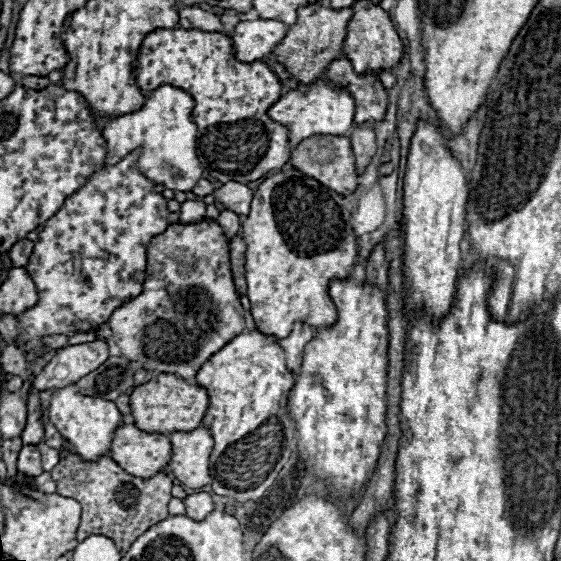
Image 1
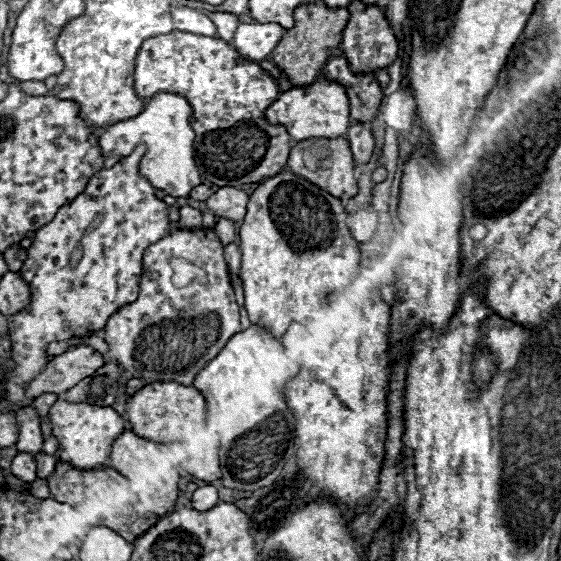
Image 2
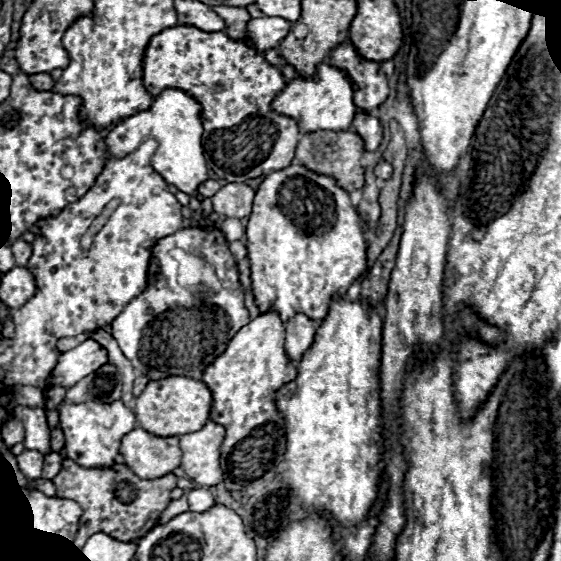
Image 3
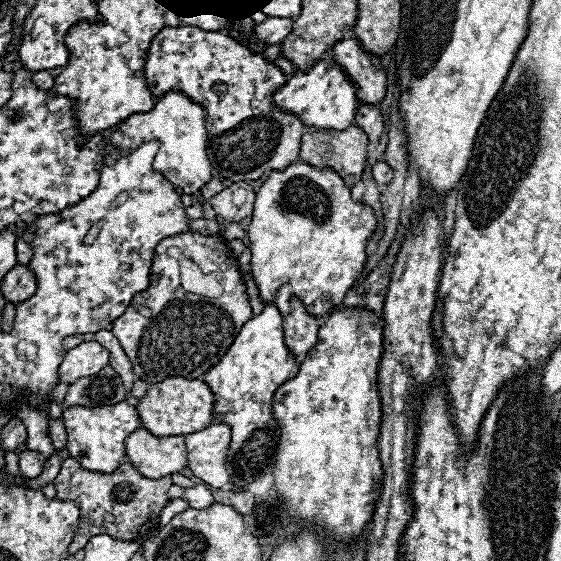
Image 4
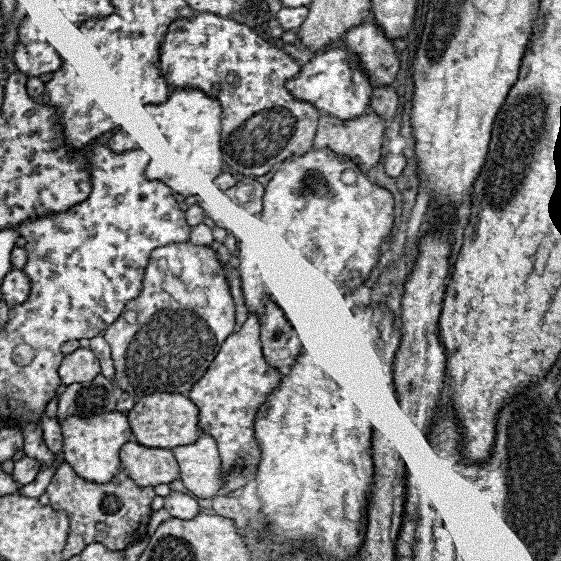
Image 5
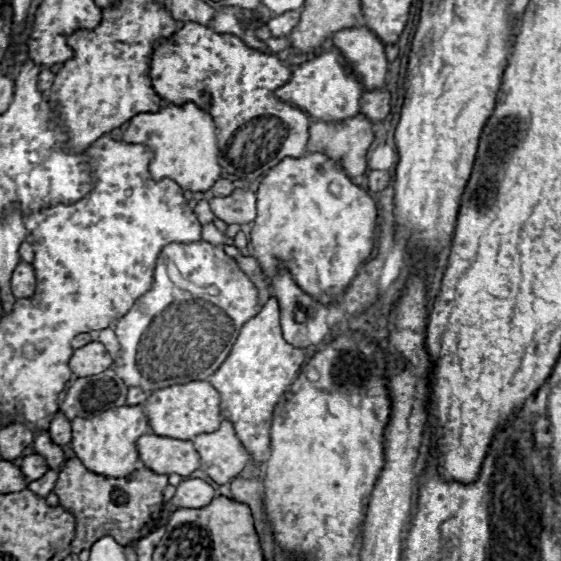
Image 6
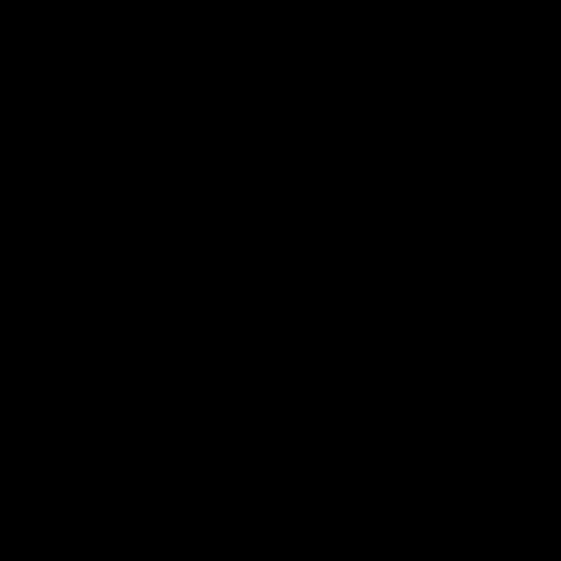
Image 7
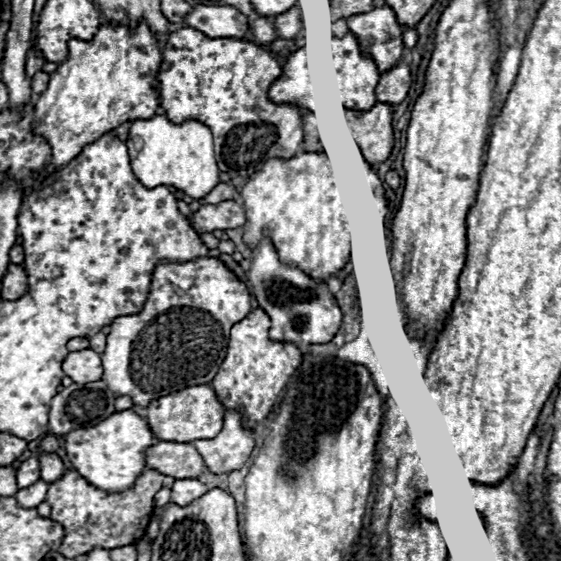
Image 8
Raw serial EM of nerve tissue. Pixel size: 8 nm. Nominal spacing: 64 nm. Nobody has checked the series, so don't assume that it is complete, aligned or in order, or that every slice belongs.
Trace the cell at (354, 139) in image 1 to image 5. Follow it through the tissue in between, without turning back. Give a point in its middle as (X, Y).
(386, 98)

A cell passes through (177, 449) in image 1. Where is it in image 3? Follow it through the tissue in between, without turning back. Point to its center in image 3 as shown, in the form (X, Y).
(202, 452)

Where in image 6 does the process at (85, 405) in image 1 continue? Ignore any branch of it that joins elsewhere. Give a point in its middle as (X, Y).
(106, 444)

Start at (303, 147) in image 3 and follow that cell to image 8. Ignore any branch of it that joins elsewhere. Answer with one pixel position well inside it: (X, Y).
(372, 131)

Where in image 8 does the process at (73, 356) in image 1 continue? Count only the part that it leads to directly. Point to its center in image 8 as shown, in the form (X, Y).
(85, 366)

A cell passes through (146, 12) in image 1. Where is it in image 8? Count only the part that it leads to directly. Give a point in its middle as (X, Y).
(115, 77)

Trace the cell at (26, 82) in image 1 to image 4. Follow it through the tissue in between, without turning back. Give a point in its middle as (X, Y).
(43, 80)

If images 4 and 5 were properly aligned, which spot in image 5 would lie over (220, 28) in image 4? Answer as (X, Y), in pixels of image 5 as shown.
(234, 17)

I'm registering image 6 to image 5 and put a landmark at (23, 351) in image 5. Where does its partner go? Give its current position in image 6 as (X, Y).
(28, 347)

